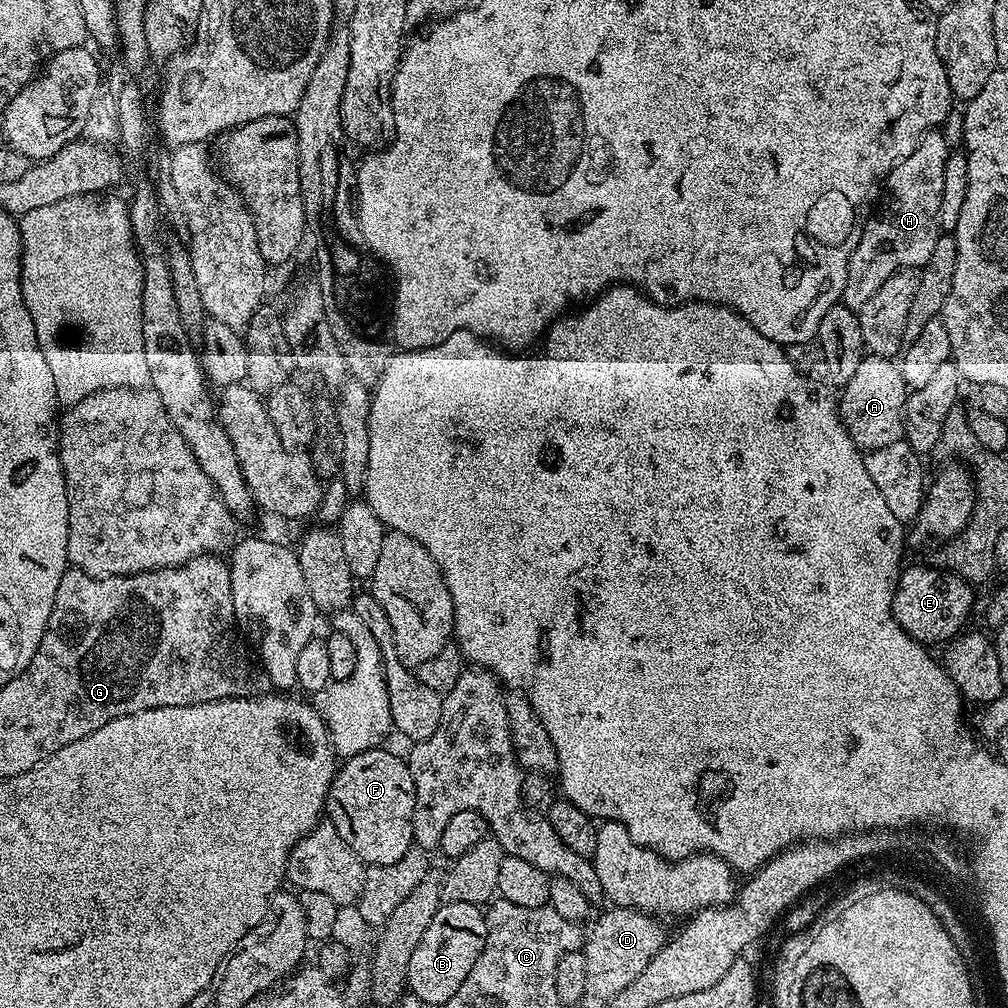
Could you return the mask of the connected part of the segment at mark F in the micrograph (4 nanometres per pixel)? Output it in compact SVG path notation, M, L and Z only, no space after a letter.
M384 746L371 748L347 757L337 767L326 801L327 823L338 830L342 842L368 866L398 862L414 844L414 778L410 778L407 759L386 749Z

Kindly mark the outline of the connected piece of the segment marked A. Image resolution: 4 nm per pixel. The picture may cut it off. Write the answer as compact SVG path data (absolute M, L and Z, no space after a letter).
M865 354L862 362L858 362L858 370L854 370L854 378L843 385L844 392L838 396L838 411L840 421L846 426L850 438L855 442L857 448L864 452L882 450L882 446L890 446L894 442L904 439L904 403L910 389L900 373L900 365L895 359L887 356L873 356Z

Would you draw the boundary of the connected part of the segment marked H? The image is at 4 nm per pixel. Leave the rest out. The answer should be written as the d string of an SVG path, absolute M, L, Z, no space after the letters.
M940 130L927 132L918 142L914 154L910 154L910 158L901 162L884 181L878 207L864 224L862 238L858 238L858 246L854 246L848 263L846 286L842 297L842 303L847 308L858 310L863 304L870 302L878 286L882 286L882 282L886 282L886 278L890 278L895 272L901 272L904 268L921 269L926 262L930 262L930 254L934 254L934 242L938 242L942 234L939 226L939 207L942 203L943 178L950 153L948 140L942 133Z

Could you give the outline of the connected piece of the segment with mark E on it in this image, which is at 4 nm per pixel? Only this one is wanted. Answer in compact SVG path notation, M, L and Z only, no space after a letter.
M912 564L908 568L907 565L896 582L896 593L892 599L892 613L902 630L906 630L912 640L925 646L940 643L943 645L959 636L972 612L973 585L956 572L947 571L940 566L935 567Z

